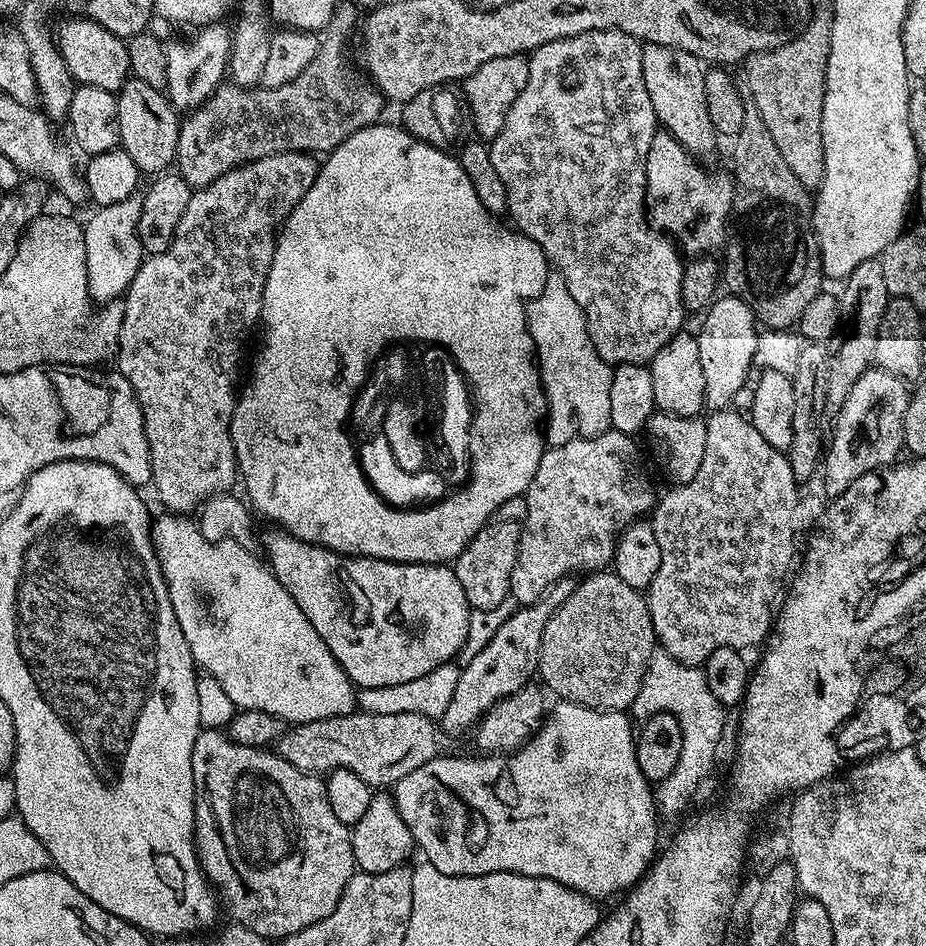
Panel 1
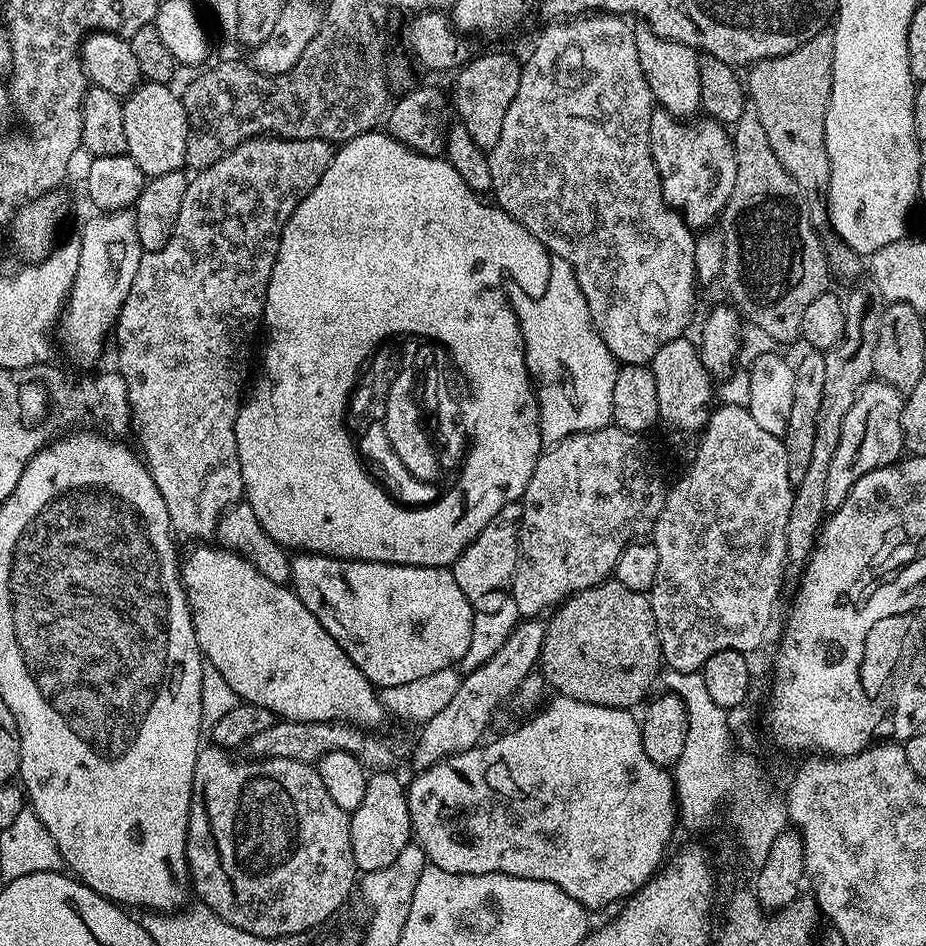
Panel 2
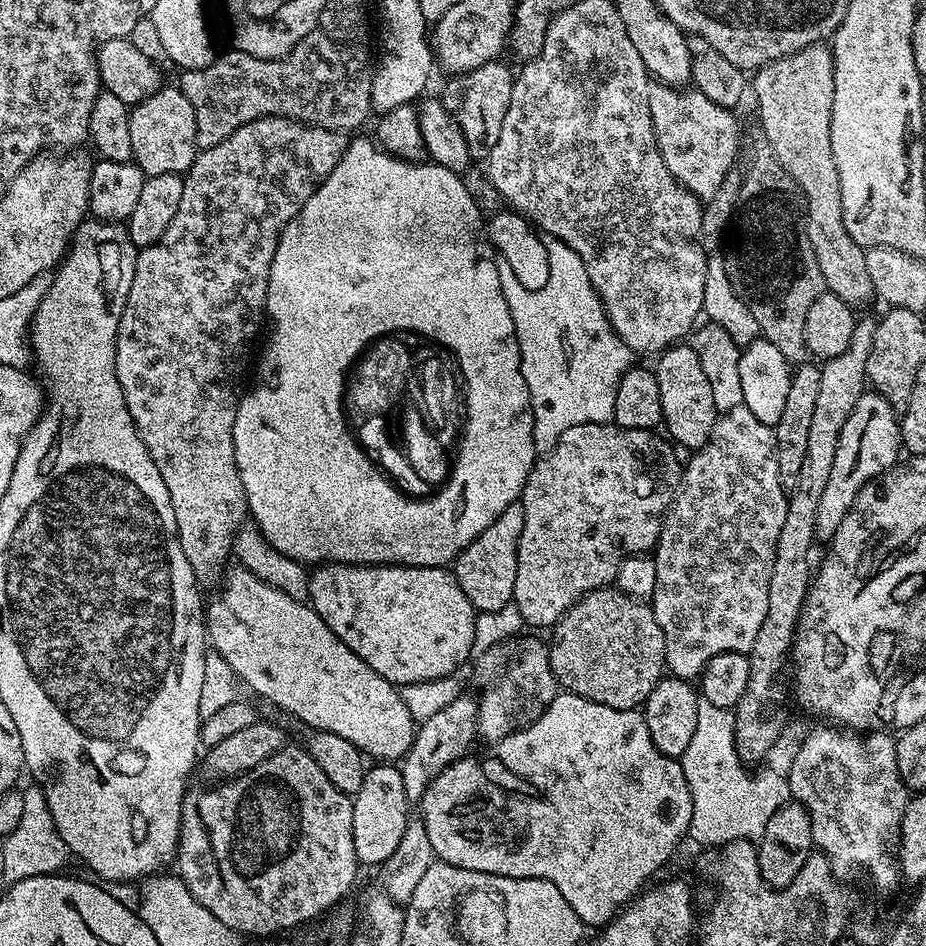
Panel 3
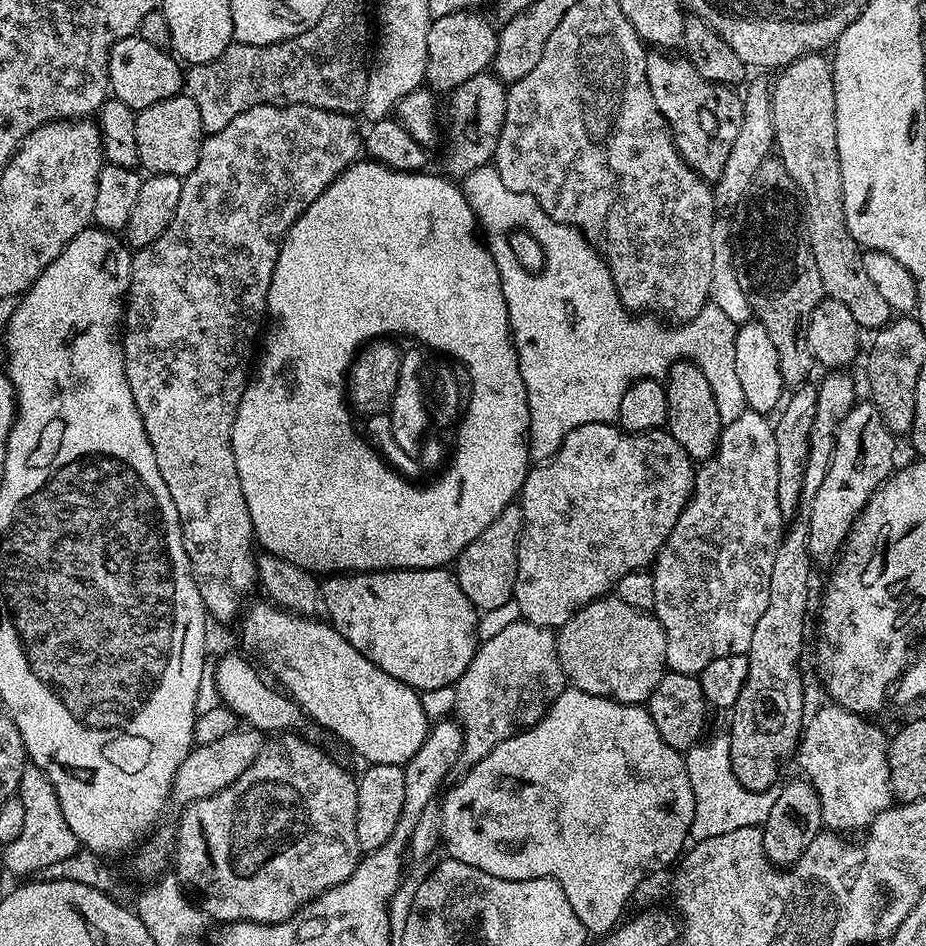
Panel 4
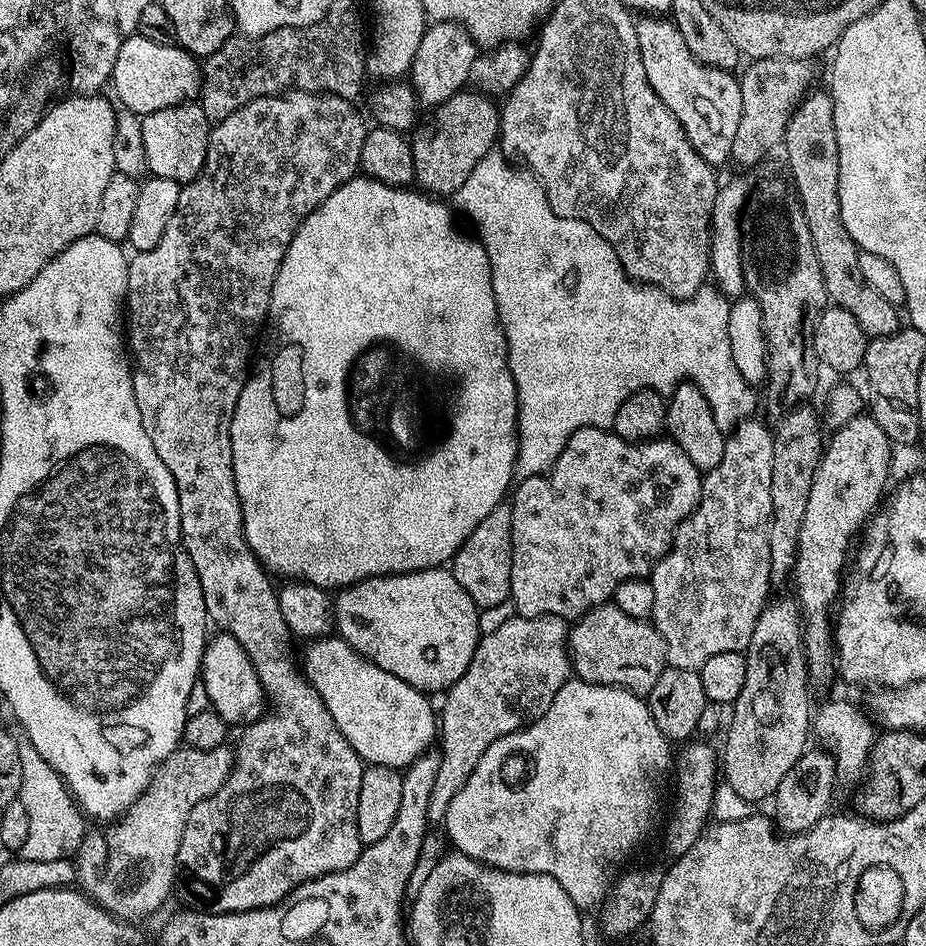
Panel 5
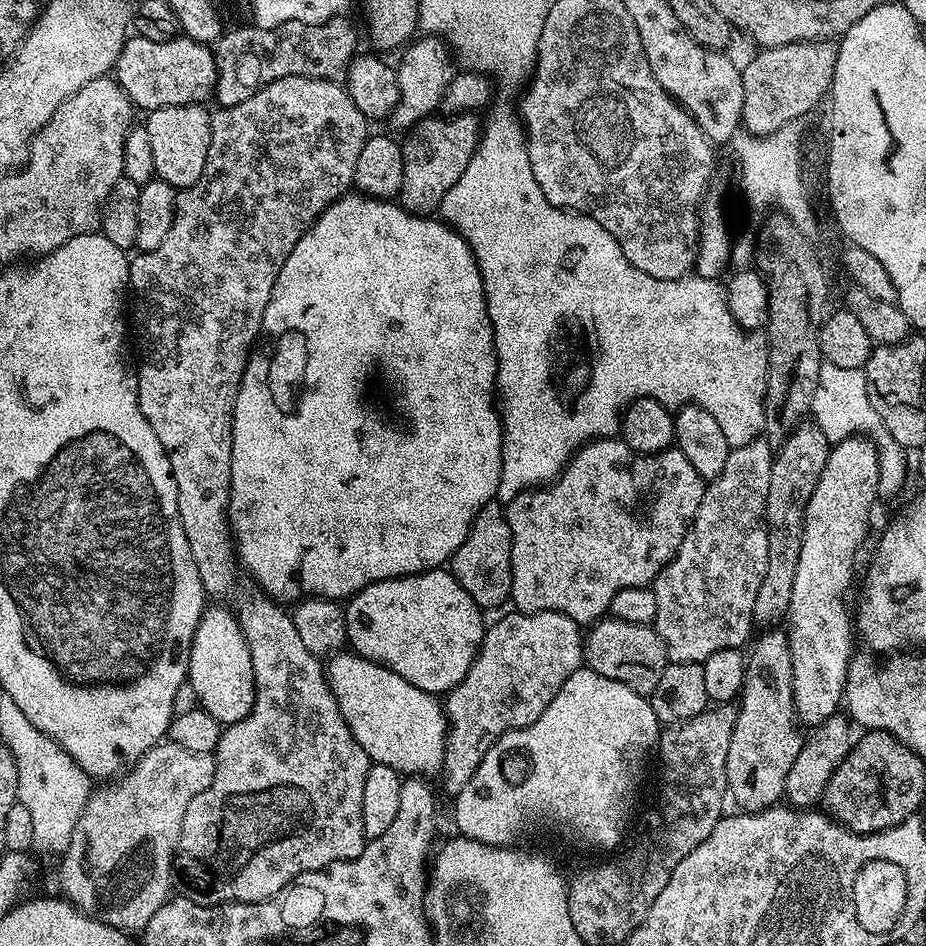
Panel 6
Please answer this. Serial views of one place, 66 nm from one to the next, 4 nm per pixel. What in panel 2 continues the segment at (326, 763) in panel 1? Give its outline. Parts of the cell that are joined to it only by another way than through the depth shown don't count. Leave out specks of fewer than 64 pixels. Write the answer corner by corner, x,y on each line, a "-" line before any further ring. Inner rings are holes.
277,719
270,730
262,730
254,738
250,738
246,745
249,757
258,760
273,760
274,758
290,758
315,762
321,760
326,754
334,750
349,752
358,758
360,763
368,770
388,770
393,767
396,752
388,740
383,740
372,730
365,730
354,724
343,722
302,722
301,720

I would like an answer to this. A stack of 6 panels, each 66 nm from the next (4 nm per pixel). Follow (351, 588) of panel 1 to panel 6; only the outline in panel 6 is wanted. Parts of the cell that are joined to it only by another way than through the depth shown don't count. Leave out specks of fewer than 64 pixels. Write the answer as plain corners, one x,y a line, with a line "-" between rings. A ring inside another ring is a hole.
451,571
399,576
396,580
374,582
347,601
347,643
357,656
394,670
410,686
418,686
423,692
447,694
466,678
484,641
486,629
481,611

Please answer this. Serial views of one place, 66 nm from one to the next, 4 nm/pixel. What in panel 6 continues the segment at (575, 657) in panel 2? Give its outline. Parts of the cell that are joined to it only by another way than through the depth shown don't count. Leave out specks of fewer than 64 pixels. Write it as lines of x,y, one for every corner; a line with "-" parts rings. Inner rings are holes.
601,618
587,629
584,636
584,664
593,668
602,678
614,678
630,686
639,696
651,697
662,670
669,664
668,647
655,627
634,622
622,622
615,618

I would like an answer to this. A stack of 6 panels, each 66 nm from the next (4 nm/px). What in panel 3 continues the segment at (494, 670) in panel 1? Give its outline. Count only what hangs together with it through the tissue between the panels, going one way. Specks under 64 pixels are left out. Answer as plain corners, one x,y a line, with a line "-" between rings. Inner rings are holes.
462,694
446,706
446,710
426,718
416,729
416,736
407,754
399,761
398,767
402,774
402,786
406,786
406,798
409,802
418,802
422,794
426,794
426,786
442,774
454,762
469,755
472,739
477,739
476,723
478,722
477,697

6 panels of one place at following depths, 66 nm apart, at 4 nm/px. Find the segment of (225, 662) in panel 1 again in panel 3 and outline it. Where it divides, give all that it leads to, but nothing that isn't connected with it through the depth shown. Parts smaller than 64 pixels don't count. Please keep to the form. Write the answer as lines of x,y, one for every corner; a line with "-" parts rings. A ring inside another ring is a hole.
243,566
233,567
227,573
226,579
223,581
224,592
220,592
212,601
206,604
206,636
210,641
210,648
217,651
230,664
233,674
241,685
244,684
252,692
257,692
264,700
269,700
280,712
288,712
297,721
300,720
304,726
308,728
317,728
318,730
326,730
338,734
338,738
346,738
346,742
350,742
365,757
371,758
376,762
396,762
404,757
410,750
412,740
416,736
418,727
417,721
413,720
410,710
406,706
406,702
400,696
400,688
390,683
386,678
382,678
382,674
374,674
374,670
370,670
370,666
366,666
366,662
362,662
362,658
358,658
358,654
354,654
354,650
350,650
350,646
346,646
346,642
342,642
342,638
338,638
338,634
334,634
334,630
330,630
330,626
326,626
326,622
322,622
320,615
312,609
311,604
290,598
290,594
286,594
282,590
278,590
274,586
270,586
266,582
262,582
252,572

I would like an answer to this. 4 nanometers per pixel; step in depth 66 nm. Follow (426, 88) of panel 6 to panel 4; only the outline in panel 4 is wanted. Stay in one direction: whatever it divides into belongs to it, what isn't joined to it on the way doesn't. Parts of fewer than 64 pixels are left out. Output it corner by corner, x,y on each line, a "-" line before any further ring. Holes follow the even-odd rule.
465,10
433,19
430,35
426,38
426,80
437,93
451,92
459,84
466,82
466,78
474,78
491,65
493,57
496,56
498,32
495,27
492,29
491,22
483,16
484,14
480,10

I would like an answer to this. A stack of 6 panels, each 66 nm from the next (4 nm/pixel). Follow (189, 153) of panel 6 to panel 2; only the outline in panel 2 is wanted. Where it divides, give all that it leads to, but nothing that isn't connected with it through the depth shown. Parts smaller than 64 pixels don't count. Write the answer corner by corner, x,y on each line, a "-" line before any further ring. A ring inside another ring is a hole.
141,83
129,96
123,97
122,119
126,130
126,154
134,158
145,178
170,174
185,167
188,115
183,99
172,93
167,84

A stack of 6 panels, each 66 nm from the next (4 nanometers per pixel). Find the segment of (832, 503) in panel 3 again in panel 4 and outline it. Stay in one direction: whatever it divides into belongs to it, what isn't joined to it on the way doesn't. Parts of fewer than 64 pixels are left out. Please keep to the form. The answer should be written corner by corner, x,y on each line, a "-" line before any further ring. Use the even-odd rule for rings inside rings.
857,402
842,422
834,442
834,456
830,470
822,478
818,494
807,505
810,514
808,552
817,565
835,561
839,557
858,514
866,506
870,494
883,480
893,475
896,460
897,437
882,422
875,404

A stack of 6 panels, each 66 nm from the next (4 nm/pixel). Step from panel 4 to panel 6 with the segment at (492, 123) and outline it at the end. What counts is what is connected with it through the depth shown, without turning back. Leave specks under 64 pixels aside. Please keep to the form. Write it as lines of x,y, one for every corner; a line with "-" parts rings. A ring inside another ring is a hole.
433,114
425,116
412,125
403,137
402,150
402,186
398,197
399,203
409,212
428,214
439,209
442,198
446,198
446,190
462,178
462,170
470,162
480,142
482,124
472,114
446,116

